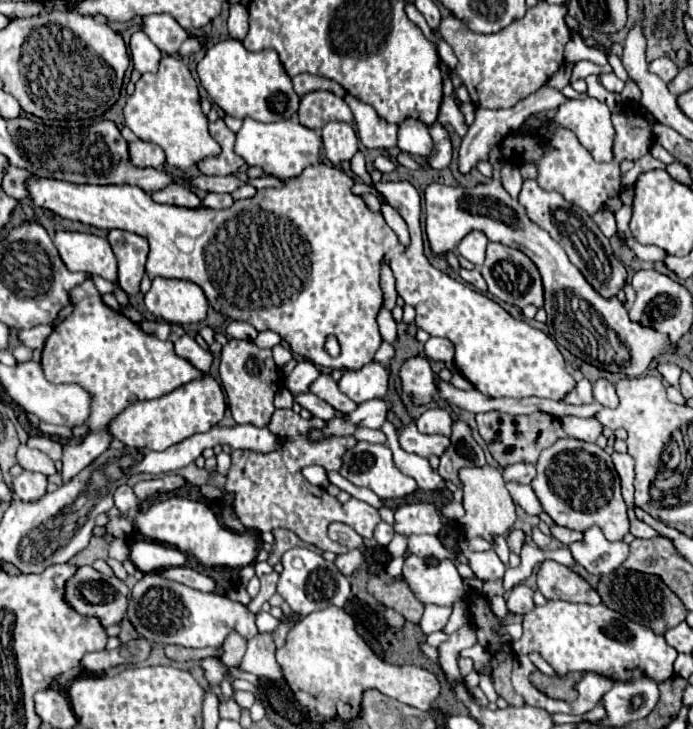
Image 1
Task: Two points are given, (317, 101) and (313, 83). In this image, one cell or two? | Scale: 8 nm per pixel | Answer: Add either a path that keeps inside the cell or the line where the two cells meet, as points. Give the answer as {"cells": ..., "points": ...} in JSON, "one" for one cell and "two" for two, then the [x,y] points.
{"cells":"two","points":[[300,97],[303,97],[305,94],[308,94],[309,92],[329,91],[333,94],[336,94],[337,96],[340,96],[341,98],[344,98]]}

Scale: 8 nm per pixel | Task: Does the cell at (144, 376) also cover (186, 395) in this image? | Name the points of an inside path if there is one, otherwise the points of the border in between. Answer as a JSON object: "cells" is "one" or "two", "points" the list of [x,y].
{"cells":"two","points":[[123,410],[129,404],[133,404],[133,402],[160,398],[180,388],[183,384],[188,384],[193,382],[193,380],[201,380],[204,375]]}

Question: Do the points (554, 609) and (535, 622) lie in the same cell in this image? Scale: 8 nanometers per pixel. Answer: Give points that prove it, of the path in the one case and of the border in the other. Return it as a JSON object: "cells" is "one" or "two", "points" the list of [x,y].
{"cells":"one","points":[[538,624]]}

